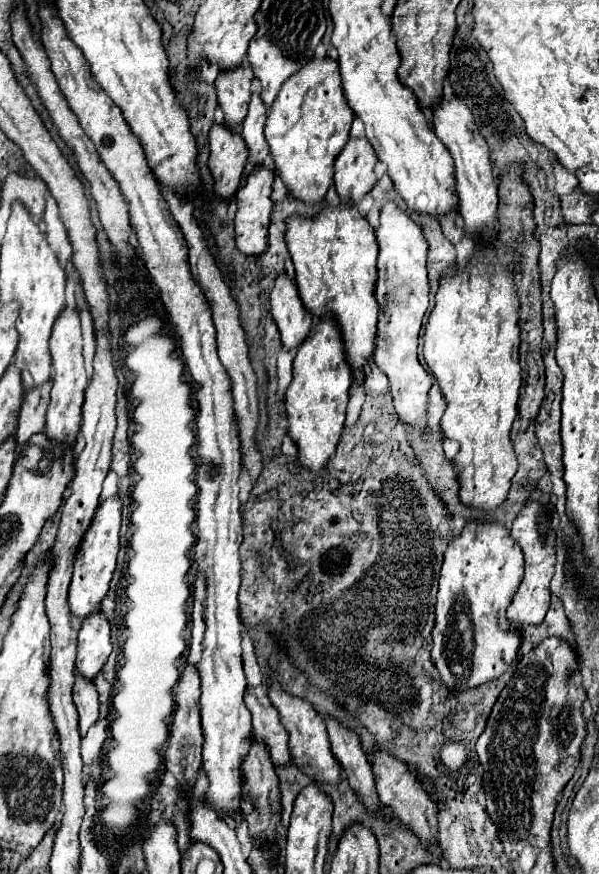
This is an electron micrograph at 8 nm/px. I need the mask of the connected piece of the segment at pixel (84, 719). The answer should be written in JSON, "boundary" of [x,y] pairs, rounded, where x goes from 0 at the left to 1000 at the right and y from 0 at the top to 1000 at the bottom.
{"boundary":[[[124,768],[124,807],[134,820],[134,841],[140,843],[144,836],[160,827],[164,823],[164,793],[157,786],[157,779],[137,777],[130,768]]]}

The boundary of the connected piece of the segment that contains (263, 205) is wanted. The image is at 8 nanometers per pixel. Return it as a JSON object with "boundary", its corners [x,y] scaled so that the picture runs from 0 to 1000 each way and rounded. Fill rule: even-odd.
{"boundary":[[[424,191],[421,198],[411,203],[411,209],[397,214],[394,219],[394,230],[397,230],[397,241],[394,241],[394,283],[407,292],[431,292],[447,285],[447,255],[451,255],[451,244],[454,244],[454,209],[457,209],[457,198],[447,191]]]}

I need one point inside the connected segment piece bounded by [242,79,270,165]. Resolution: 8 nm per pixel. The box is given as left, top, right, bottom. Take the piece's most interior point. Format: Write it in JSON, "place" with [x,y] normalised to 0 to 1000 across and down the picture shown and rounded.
{"place":[422,145]}

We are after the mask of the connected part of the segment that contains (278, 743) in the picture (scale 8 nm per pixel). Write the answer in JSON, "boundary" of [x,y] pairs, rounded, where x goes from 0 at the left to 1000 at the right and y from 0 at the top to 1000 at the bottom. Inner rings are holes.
{"boundary":[[[431,784],[427,788],[407,793],[407,804],[421,816],[421,841],[424,846],[444,850],[457,875],[484,875],[487,866],[481,859],[477,836],[464,823],[464,814],[457,811],[444,793],[447,791],[441,784]]]}

